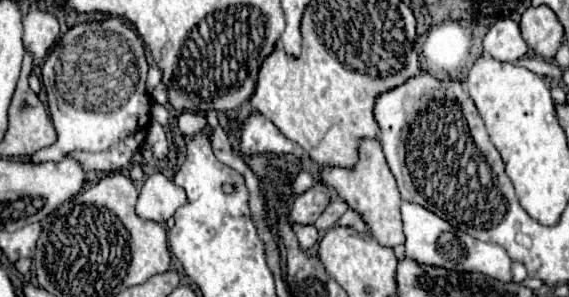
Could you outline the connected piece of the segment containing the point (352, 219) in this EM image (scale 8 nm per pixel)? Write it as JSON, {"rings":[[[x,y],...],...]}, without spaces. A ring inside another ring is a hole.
{"rings":[[[347,210],[341,218],[339,218],[339,222],[337,222],[339,226],[349,226],[349,228],[355,228],[357,232],[367,232],[367,228],[365,228],[365,222],[363,222],[363,218],[355,212],[355,210]]]}

